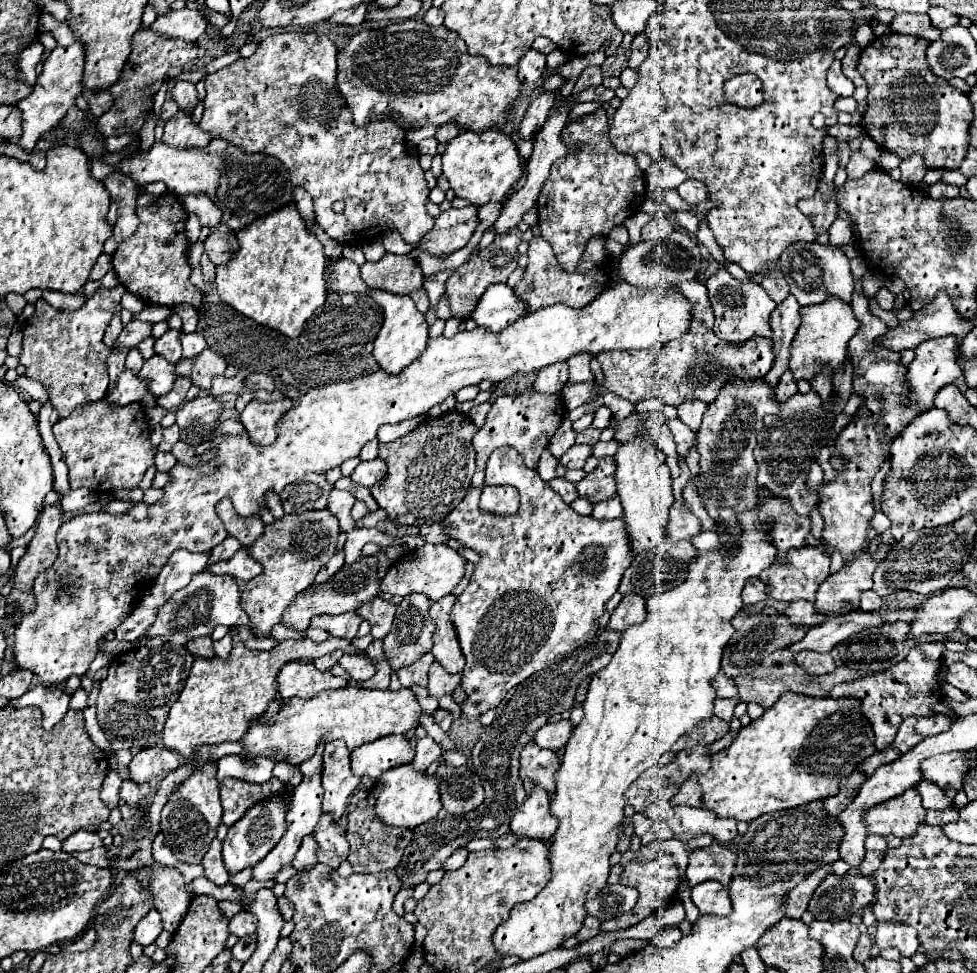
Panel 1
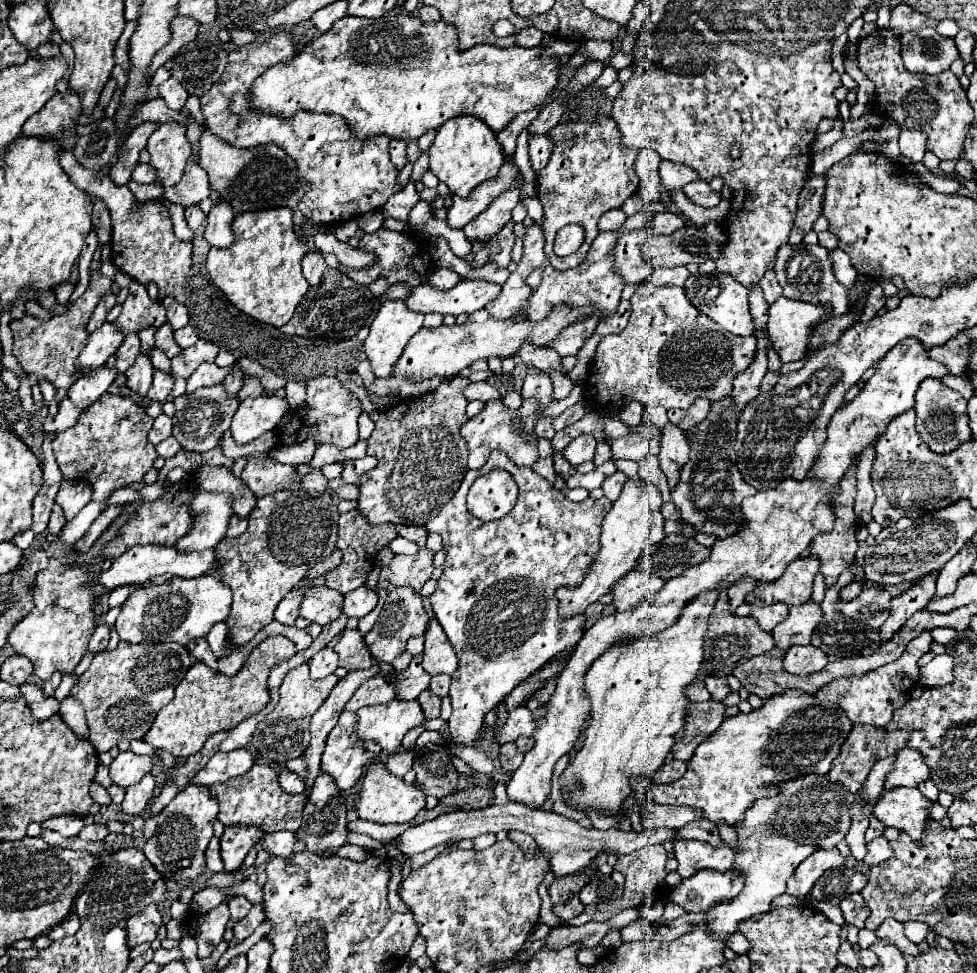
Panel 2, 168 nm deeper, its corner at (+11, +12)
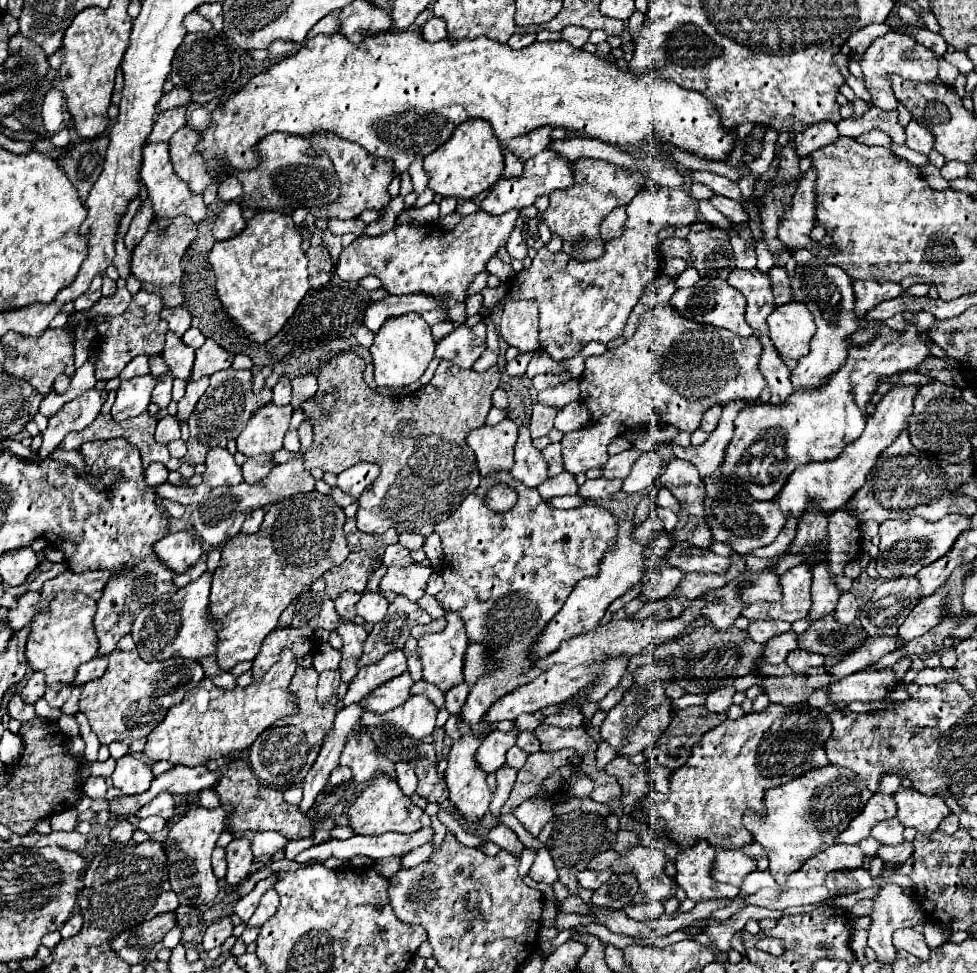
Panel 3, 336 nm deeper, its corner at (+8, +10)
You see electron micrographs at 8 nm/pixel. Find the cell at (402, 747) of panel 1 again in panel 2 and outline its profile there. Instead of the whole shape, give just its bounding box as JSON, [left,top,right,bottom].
[355,699,423,755]

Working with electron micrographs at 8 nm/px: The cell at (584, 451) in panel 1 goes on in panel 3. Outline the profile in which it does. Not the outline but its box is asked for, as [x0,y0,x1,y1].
[562,305,766,473]

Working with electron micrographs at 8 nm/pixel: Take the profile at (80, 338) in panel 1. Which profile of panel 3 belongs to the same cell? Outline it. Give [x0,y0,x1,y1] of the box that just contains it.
[2,329,74,395]

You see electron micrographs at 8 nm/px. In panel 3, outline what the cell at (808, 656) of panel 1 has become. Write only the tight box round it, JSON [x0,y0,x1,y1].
[786,649,824,673]

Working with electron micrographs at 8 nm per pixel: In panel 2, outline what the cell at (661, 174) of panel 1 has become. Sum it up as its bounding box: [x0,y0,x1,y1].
[659,161,699,189]

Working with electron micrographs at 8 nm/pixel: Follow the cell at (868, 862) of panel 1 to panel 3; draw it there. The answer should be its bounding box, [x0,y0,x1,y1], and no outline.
[878,841,912,865]

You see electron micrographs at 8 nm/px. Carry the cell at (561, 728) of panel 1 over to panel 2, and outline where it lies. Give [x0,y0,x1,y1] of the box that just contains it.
[497,705,537,743]

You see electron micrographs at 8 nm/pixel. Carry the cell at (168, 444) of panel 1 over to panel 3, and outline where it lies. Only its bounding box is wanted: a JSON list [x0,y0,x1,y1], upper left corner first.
[154,415,180,445]

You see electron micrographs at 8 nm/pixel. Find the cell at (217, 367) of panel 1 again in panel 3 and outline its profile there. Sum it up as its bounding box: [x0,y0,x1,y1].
[192,339,234,379]

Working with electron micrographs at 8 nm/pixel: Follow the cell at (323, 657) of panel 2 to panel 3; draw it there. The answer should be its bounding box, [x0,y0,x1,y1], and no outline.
[318,671,340,705]

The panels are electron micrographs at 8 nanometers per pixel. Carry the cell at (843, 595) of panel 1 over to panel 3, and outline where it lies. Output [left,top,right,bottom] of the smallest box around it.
[762,631,796,665]

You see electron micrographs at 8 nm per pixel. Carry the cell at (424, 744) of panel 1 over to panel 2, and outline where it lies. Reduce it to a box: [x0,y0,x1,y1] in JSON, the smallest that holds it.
[387,751,415,777]

